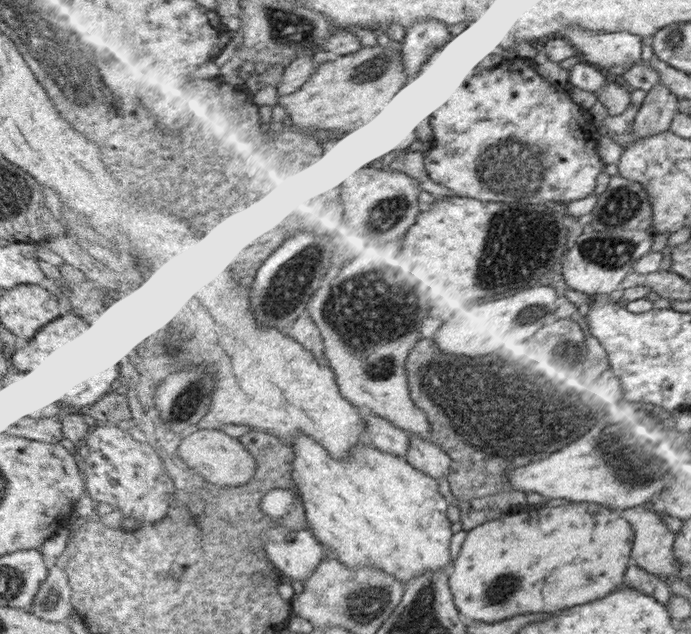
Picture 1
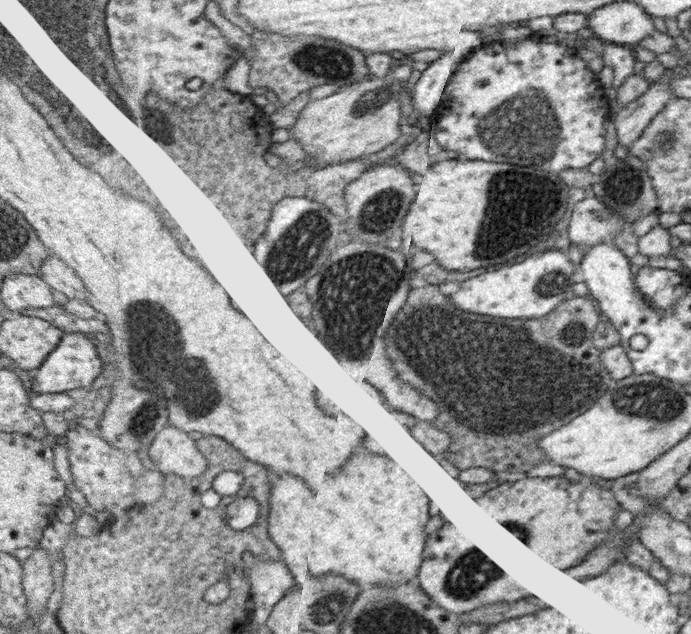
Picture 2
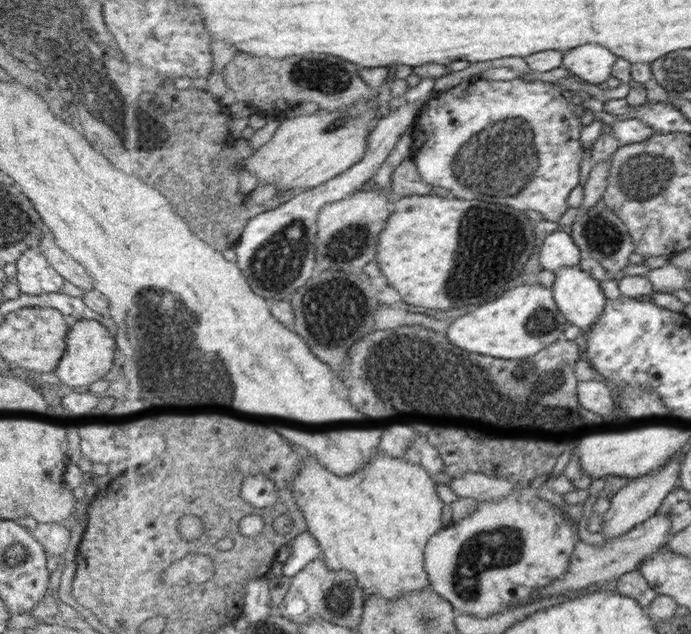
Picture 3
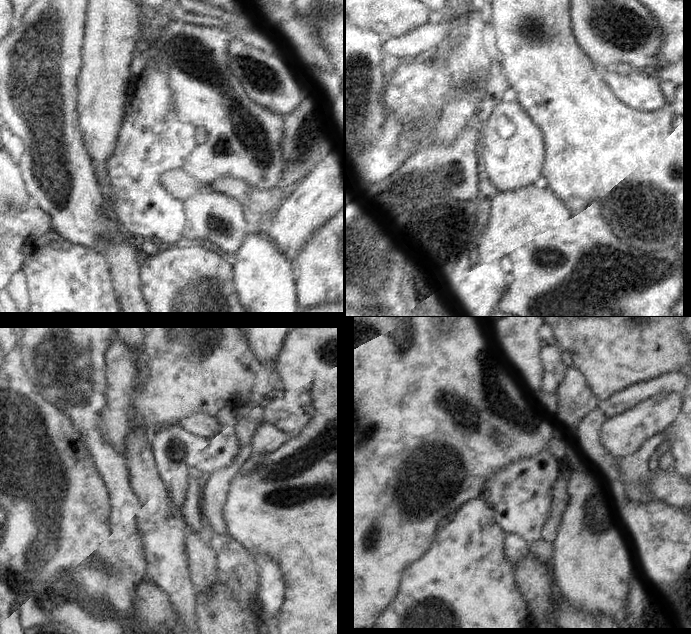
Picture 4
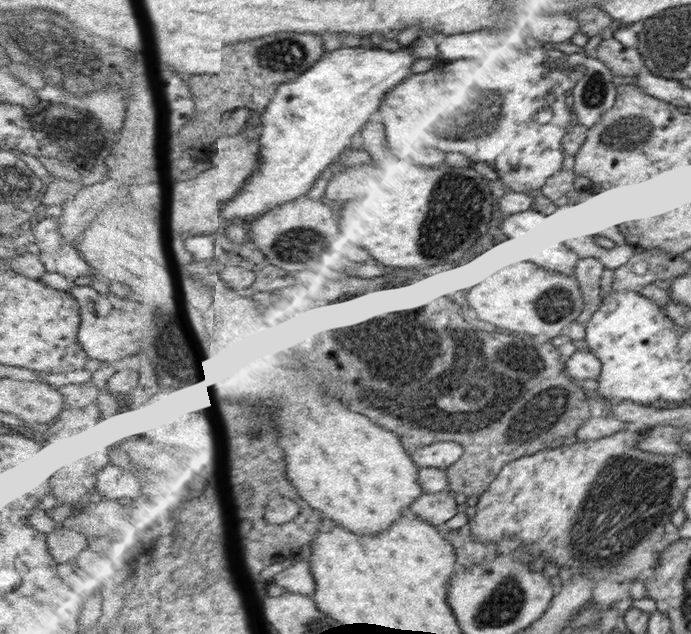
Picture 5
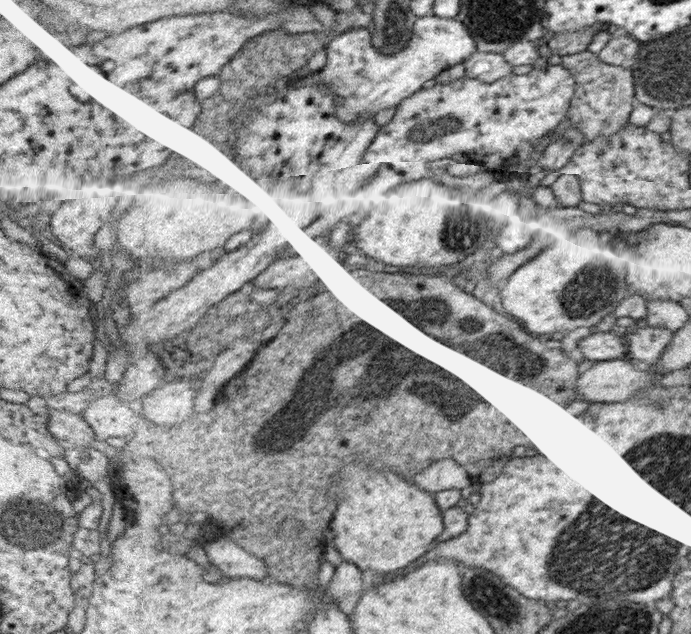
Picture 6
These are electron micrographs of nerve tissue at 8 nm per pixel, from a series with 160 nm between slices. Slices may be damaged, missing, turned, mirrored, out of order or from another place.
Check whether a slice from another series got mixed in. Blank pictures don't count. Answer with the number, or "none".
4

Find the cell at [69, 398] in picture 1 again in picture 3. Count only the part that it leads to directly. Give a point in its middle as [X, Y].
[89, 351]

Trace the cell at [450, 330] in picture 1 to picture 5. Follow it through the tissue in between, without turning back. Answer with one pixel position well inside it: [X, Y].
[522, 297]

